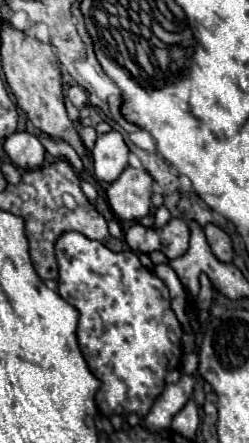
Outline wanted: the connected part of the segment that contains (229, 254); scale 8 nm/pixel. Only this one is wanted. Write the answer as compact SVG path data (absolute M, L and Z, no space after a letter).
M207 224L205 226L205 236L207 242L215 254L217 260L221 262L231 262L233 260L233 246L231 246L231 238L215 224Z

